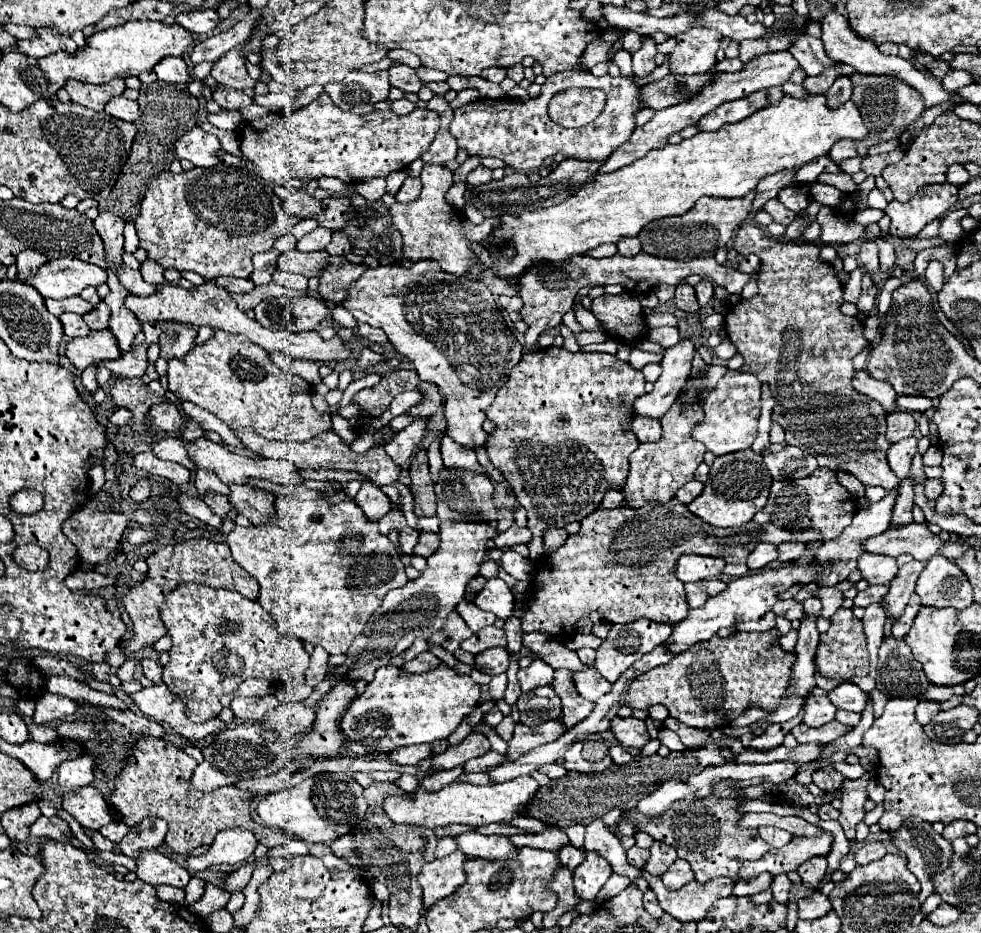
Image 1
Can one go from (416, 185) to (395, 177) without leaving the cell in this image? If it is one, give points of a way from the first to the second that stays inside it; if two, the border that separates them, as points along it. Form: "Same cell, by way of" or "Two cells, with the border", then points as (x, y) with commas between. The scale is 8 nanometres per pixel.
Two cells, with the border (396, 196), (396, 194), (398, 194), (398, 192), (400, 191), (400, 188), (402, 187), (404, 180), (406, 180), (406, 178), (409, 175)

